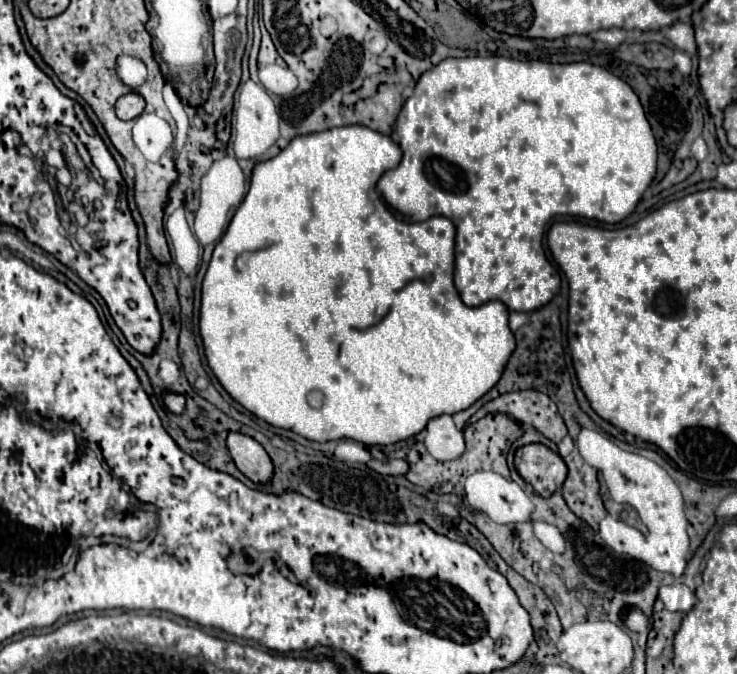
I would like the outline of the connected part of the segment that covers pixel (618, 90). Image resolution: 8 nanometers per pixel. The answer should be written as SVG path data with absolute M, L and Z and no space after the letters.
M468 56L468 58L448 58L442 60L436 68L424 72L420 80L416 82L414 94L406 100L404 108L398 114L396 120L396 134L398 144L402 148L402 162L398 168L384 172L384 176L378 180L376 190L382 194L386 204L406 216L410 222L428 220L432 216L446 216L456 226L456 272L454 272L454 284L460 292L460 298L466 306L480 306L490 300L504 302L510 310L518 312L532 312L540 306L544 306L558 290L560 290L560 274L556 268L548 262L544 248L542 248L542 236L544 228L554 216L573 216L590 218L606 224L618 224L630 216L646 188L650 186L654 174L656 174L656 140L652 136L652 128L644 116L644 108L636 96L636 92L618 76L608 72L606 68L600 68L596 64L588 62L572 62L572 64L552 64L542 60L512 60L502 56Z

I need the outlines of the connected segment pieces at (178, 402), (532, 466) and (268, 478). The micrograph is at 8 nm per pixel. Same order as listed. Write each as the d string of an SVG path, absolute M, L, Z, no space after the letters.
M164 390L162 396L164 396L166 408L168 408L172 414L182 414L182 412L184 412L184 408L186 408L186 398L184 398L182 394L172 392L172 390Z
M528 444L516 450L514 466L526 484L542 498L550 498L566 480L564 460L544 444Z
M230 432L226 438L232 460L238 470L256 484L270 484L274 476L274 464L266 450L250 436Z

